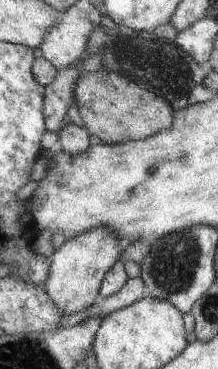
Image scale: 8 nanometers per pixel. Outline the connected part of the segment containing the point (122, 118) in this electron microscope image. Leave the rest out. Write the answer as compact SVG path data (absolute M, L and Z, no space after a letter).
M99 66L96 71L79 76L74 92L74 102L85 126L79 127L67 122L57 132L58 148L69 154L79 154L87 150L95 138L101 140L101 143L112 145L127 140L147 138L163 128L169 129L174 115L171 104L165 102L156 92L139 86L122 74L109 72L103 66Z

